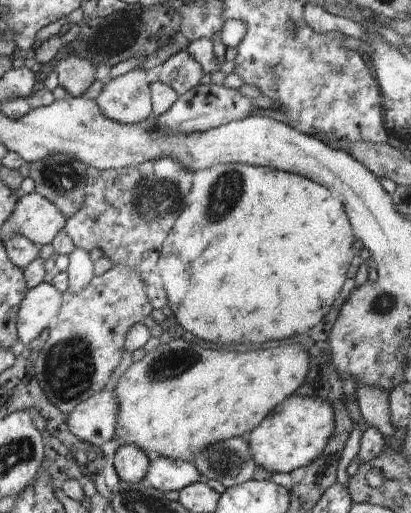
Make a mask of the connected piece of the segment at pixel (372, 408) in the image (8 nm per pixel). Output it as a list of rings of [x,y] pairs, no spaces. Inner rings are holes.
[[[366,384],[356,385],[356,393],[363,421],[368,423],[370,428],[378,428],[387,442],[395,431],[395,427],[390,423],[389,393]]]

